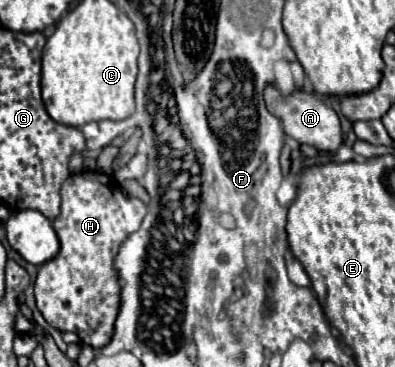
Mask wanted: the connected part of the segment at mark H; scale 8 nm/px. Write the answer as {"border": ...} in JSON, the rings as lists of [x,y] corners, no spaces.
{"border":[[[99,170],[71,174],[61,186],[61,214],[53,220],[53,228],[59,236],[59,254],[39,268],[35,280],[35,300],[43,318],[59,332],[75,332],[83,344],[101,348],[111,338],[111,328],[115,322],[115,312],[119,312],[119,282],[113,270],[113,258],[127,238],[141,226],[147,206],[139,198],[125,196],[113,176]]]}

